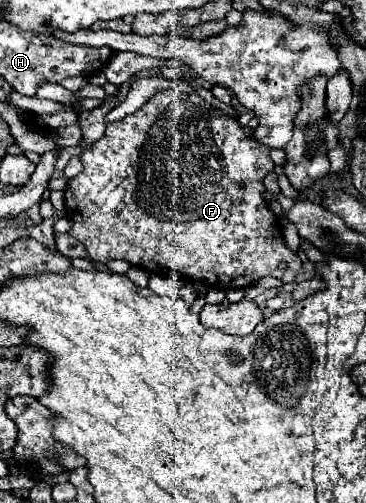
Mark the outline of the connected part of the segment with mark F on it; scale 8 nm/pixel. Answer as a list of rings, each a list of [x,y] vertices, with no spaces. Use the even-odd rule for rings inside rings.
[[[164,89],[160,93],[156,93],[142,109],[138,109],[136,113],[124,117],[122,121],[116,121],[112,125],[106,127],[106,133],[100,141],[96,141],[90,149],[86,149],[82,153],[82,173],[76,175],[74,179],[68,181],[66,187],[66,195],[64,195],[64,205],[66,205],[66,217],[72,221],[72,229],[68,231],[72,237],[76,237],[80,243],[84,243],[88,255],[92,261],[98,263],[108,263],[112,259],[122,259],[128,261],[134,267],[140,267],[148,273],[162,273],[162,271],[172,271],[178,273],[182,277],[188,279],[204,279],[204,283],[208,283],[214,289],[244,289],[252,283],[256,283],[256,279],[272,275],[284,283],[294,281],[296,273],[300,271],[302,263],[298,259],[298,255],[294,255],[288,247],[286,241],[282,237],[282,227],[280,227],[280,219],[268,209],[268,201],[264,199],[264,185],[262,179],[264,175],[268,175],[274,169],[274,163],[270,159],[270,149],[262,147],[262,143],[246,137],[246,133],[240,129],[238,121],[234,121],[232,117],[228,117],[226,113],[218,111],[216,107],[212,107],[210,103],[206,103],[200,95],[196,93],[186,93],[180,89]],[[280,263],[286,263],[288,267],[284,271],[278,271]]]

